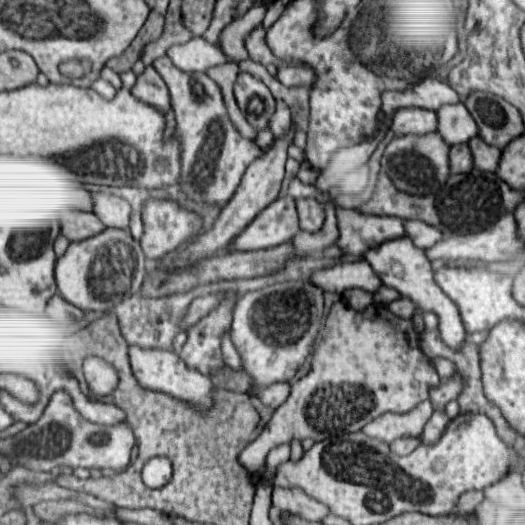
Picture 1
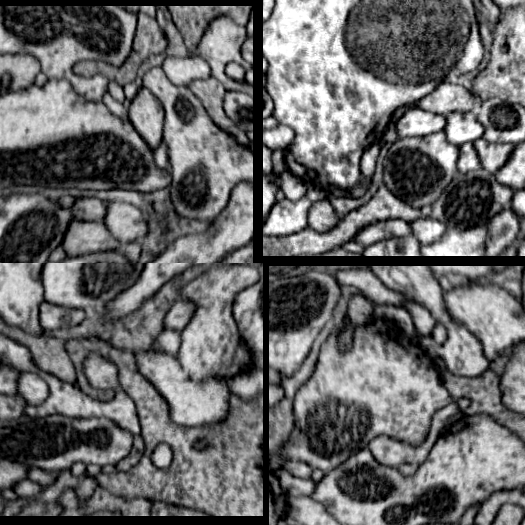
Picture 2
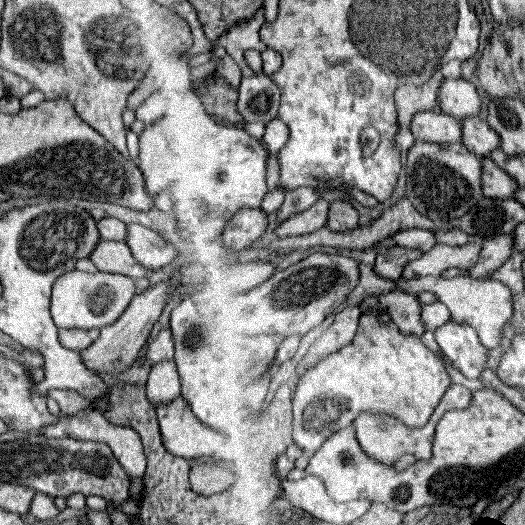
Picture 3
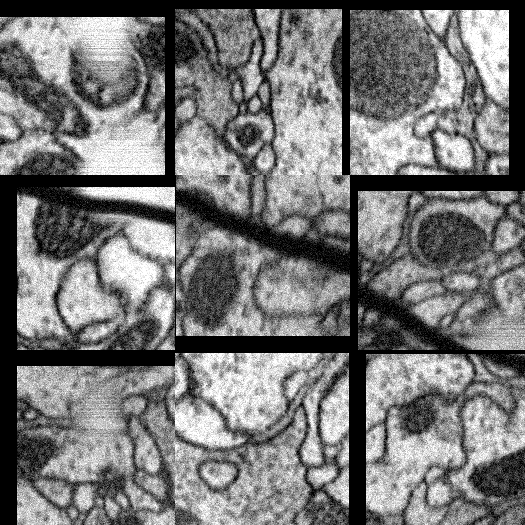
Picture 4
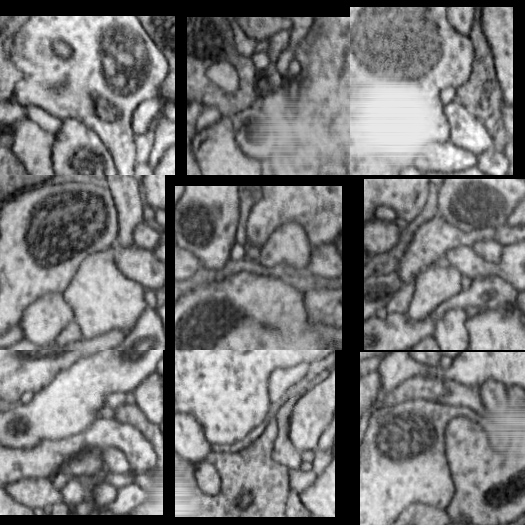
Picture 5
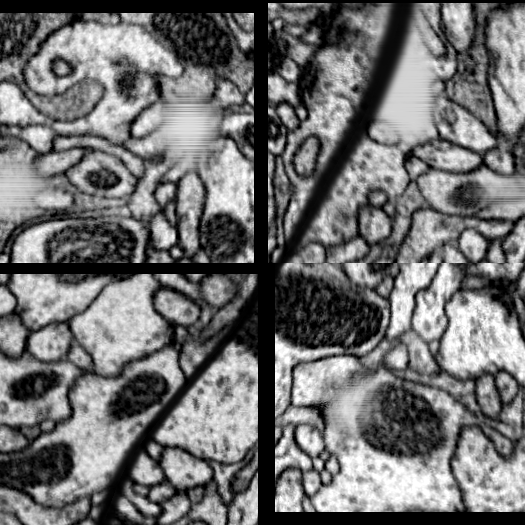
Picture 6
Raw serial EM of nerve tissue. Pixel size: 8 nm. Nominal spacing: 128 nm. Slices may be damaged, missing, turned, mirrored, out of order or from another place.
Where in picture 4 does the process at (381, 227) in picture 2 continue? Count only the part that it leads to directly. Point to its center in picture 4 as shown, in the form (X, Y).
(417, 292)

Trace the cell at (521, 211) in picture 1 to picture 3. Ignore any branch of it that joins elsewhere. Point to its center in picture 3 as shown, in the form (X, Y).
(495, 252)

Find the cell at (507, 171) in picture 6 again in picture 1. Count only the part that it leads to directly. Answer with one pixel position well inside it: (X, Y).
(456, 125)

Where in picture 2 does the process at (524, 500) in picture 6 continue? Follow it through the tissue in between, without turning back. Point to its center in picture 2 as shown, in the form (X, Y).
(473, 458)

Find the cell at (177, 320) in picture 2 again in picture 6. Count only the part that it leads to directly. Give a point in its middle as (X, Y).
(108, 446)

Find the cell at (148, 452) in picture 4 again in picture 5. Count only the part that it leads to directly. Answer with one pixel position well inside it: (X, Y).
(117, 462)

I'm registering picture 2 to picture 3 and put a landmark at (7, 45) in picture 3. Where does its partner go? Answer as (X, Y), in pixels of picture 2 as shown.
(7, 30)

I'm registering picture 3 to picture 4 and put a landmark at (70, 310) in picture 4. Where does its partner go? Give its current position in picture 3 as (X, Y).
(60, 320)

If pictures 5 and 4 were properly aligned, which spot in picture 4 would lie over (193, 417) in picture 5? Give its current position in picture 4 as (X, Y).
(211, 417)

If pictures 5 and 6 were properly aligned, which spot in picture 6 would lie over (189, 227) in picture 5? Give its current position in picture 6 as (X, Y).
(213, 244)

